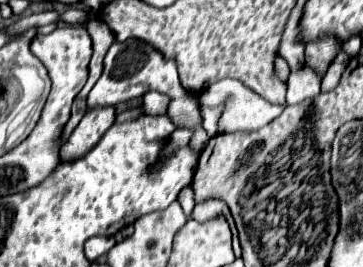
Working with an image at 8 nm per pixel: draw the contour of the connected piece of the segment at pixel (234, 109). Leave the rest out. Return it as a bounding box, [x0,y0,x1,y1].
[200,79,284,133]

